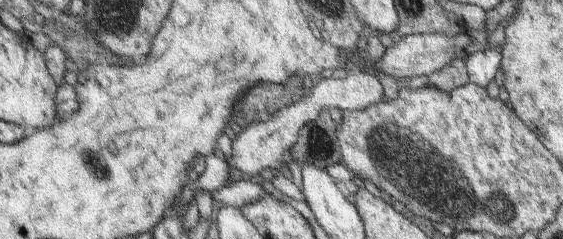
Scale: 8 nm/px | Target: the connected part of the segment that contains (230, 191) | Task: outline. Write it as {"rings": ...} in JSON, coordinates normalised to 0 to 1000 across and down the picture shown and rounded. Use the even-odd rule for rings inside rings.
{"rings":[[[435,741],[425,757],[407,757],[393,791],[373,808],[377,837],[393,841],[400,862],[414,862],[421,874],[455,845],[474,816],[478,812],[464,787],[462,766],[453,766],[453,753],[435,749]]]}

